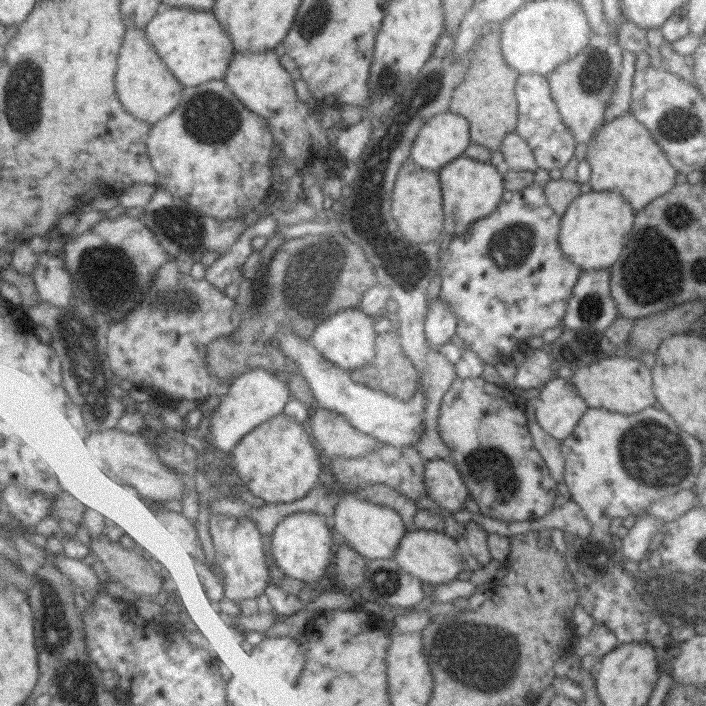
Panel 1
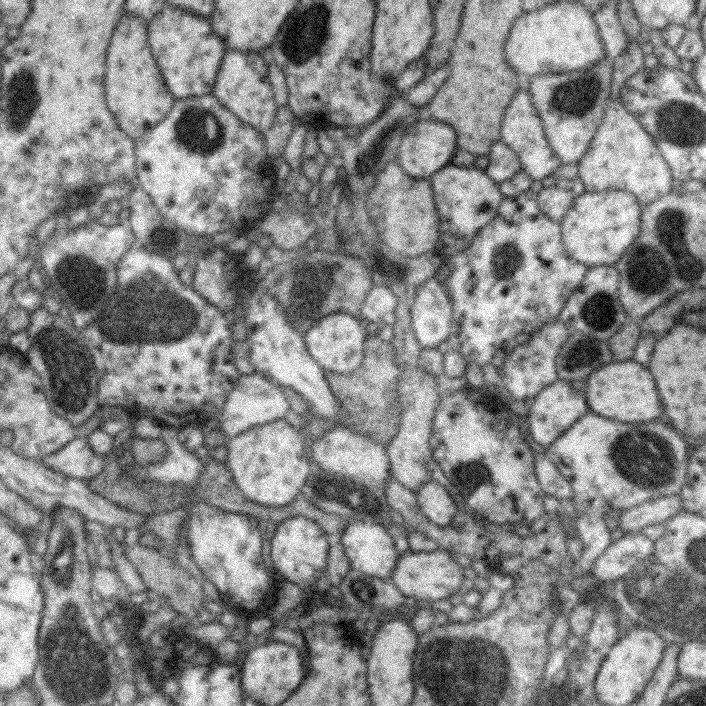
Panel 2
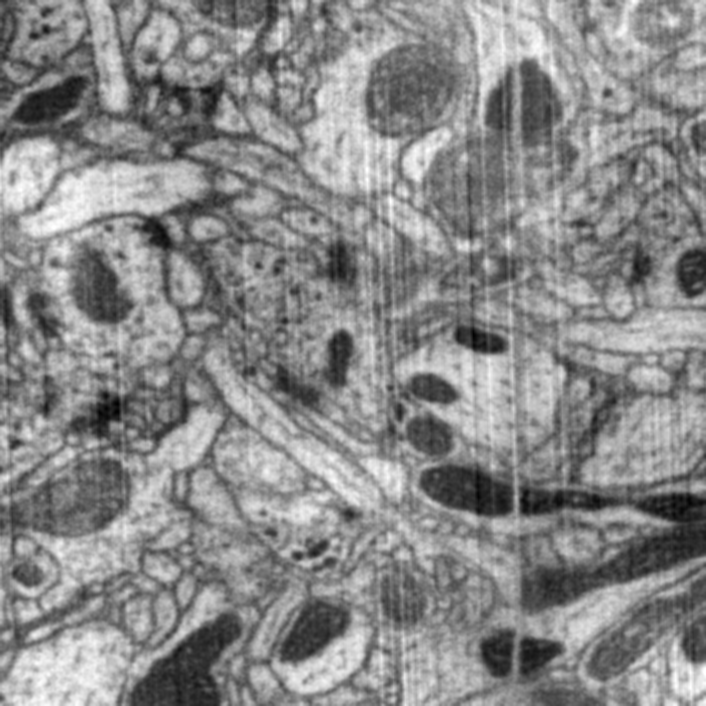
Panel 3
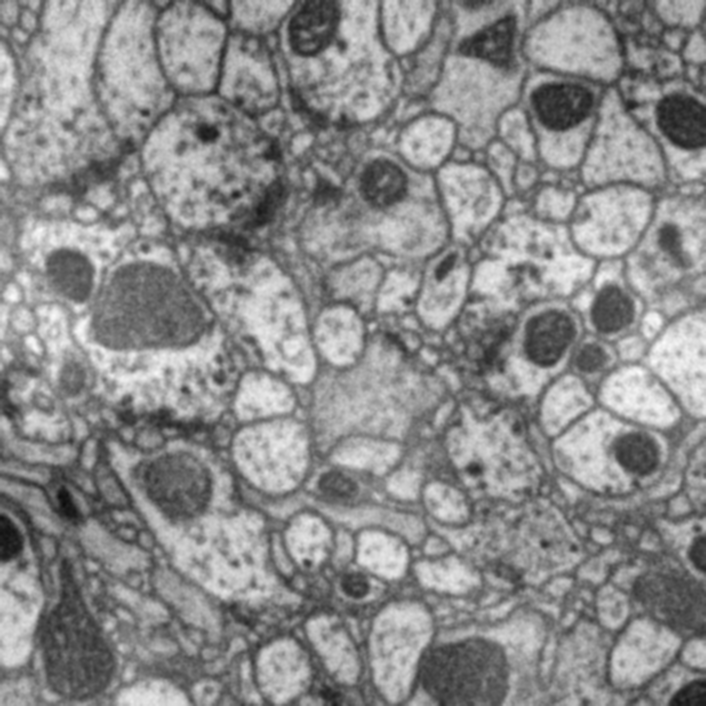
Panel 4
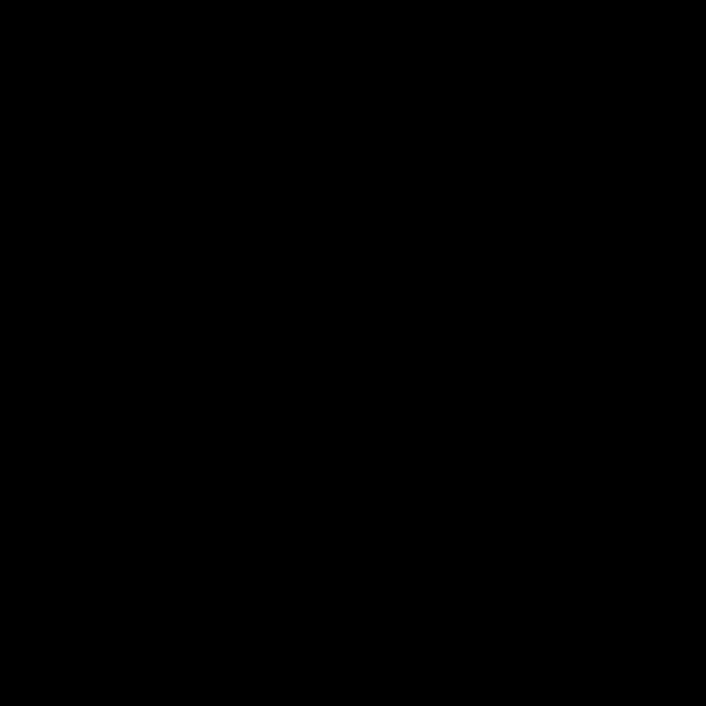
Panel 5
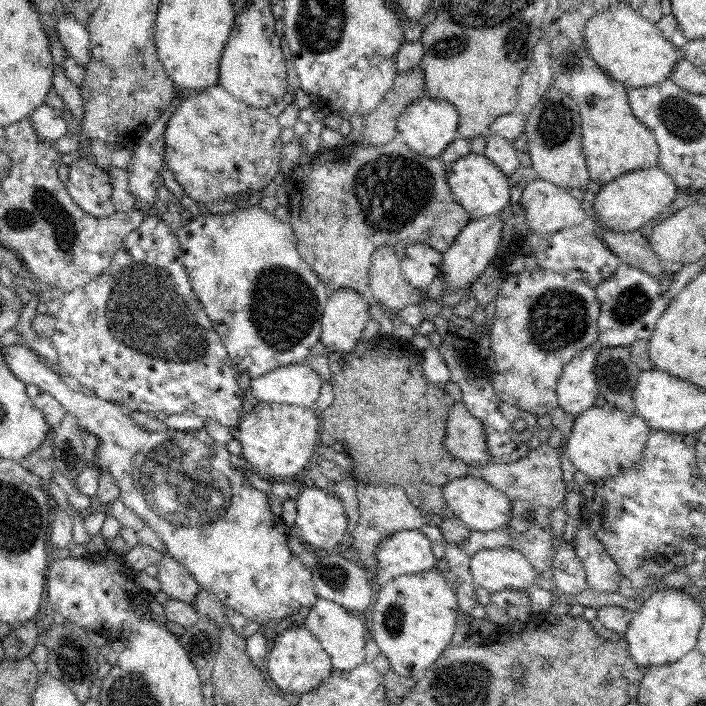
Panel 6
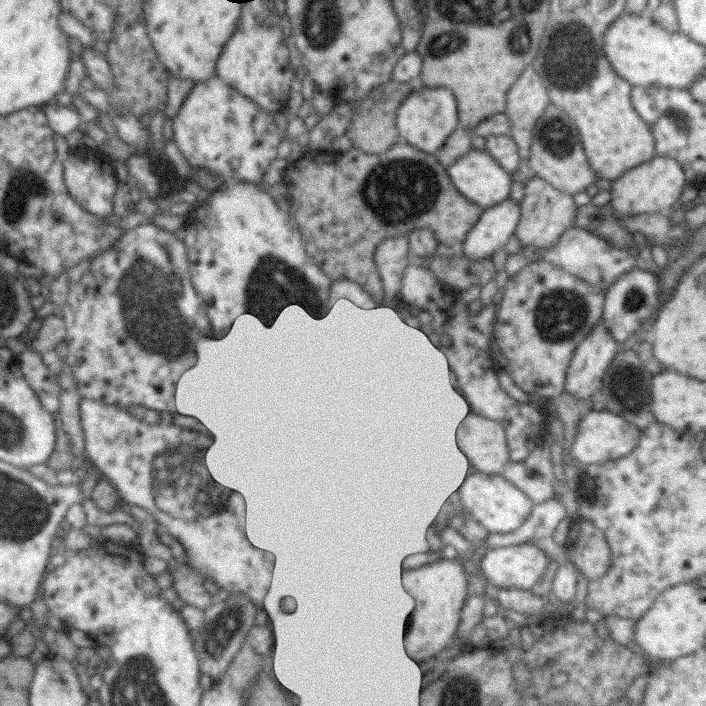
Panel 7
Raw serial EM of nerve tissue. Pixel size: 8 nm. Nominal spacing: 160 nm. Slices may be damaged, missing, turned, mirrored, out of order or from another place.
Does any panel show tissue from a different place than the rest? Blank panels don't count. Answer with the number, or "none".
3

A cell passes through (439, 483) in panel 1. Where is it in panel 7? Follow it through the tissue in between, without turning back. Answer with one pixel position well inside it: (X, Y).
(500, 507)

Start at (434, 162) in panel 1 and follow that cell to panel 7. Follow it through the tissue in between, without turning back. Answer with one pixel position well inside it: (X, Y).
(426, 120)

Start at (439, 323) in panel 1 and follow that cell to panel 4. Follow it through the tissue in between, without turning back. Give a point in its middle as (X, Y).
(446, 278)

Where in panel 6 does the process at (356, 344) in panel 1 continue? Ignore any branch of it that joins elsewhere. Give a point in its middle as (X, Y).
(344, 318)

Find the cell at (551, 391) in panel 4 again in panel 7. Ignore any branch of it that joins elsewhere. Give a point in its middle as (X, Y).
(585, 374)

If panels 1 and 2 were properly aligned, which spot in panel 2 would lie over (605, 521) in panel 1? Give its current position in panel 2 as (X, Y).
(596, 530)

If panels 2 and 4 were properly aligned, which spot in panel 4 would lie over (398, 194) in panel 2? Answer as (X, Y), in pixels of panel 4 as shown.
(398, 194)

